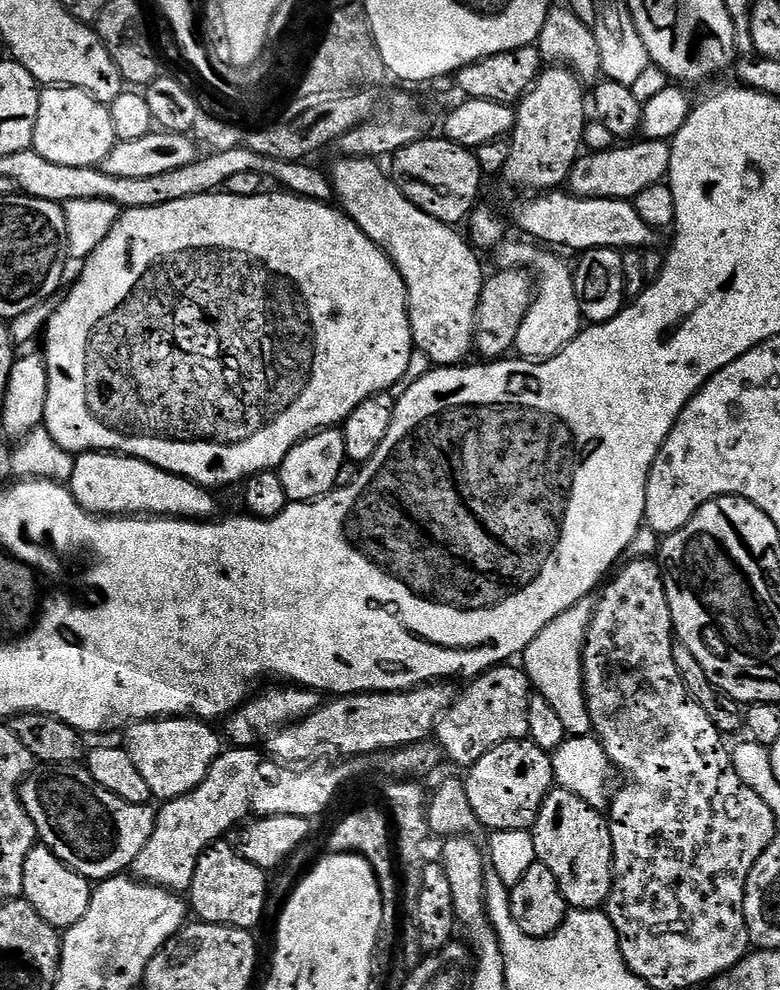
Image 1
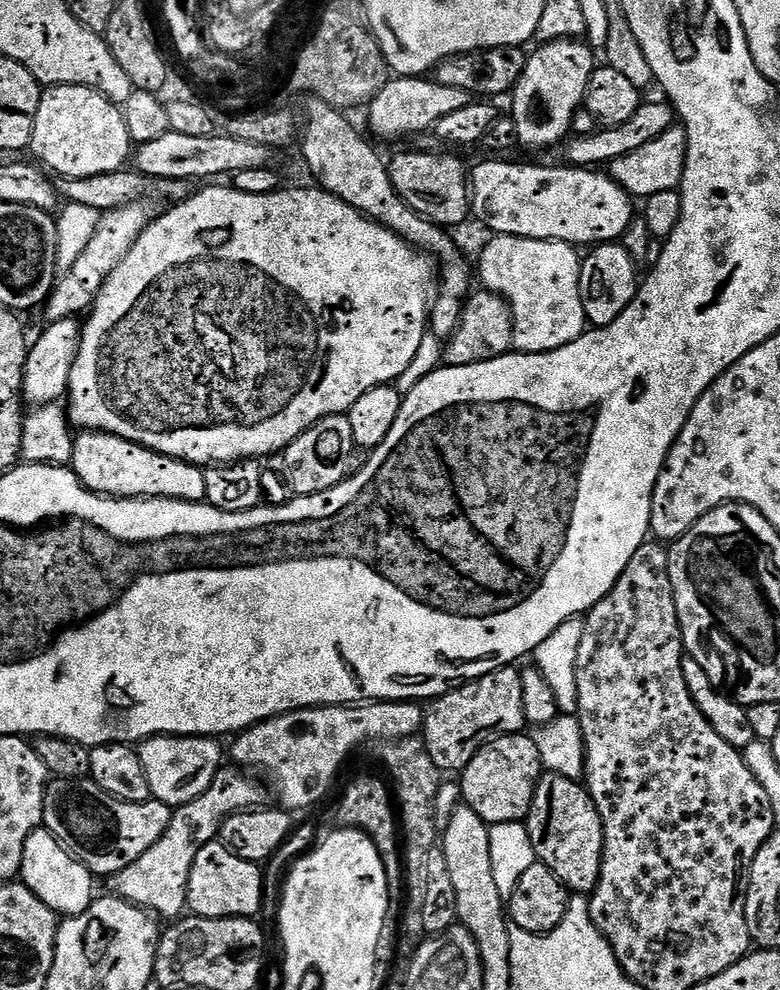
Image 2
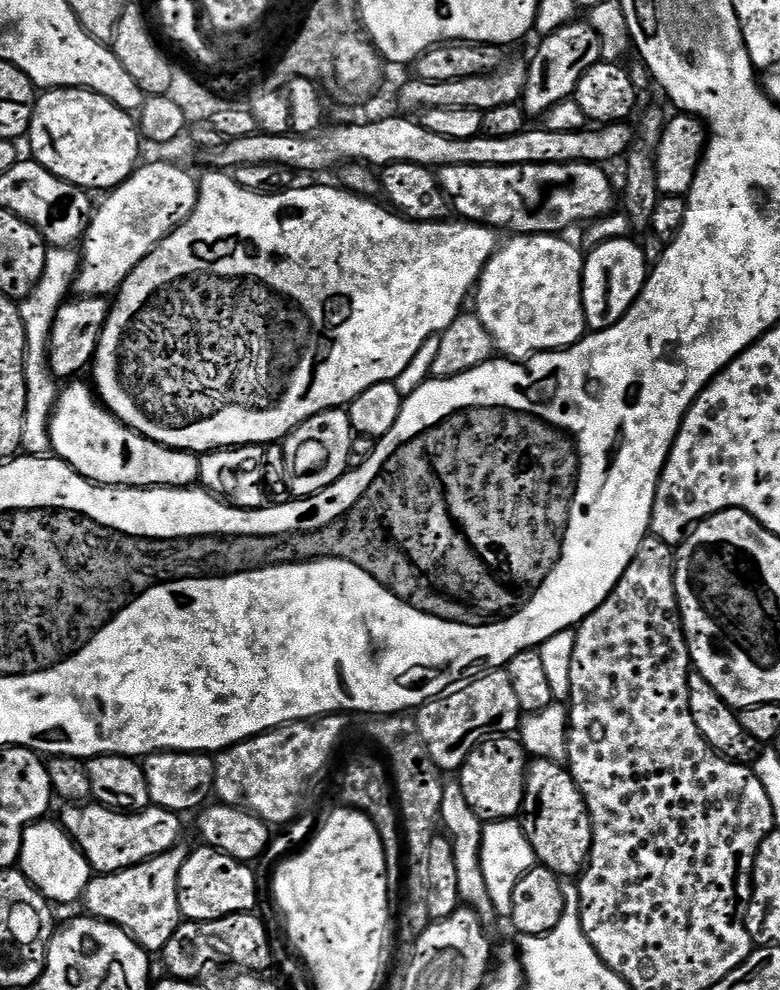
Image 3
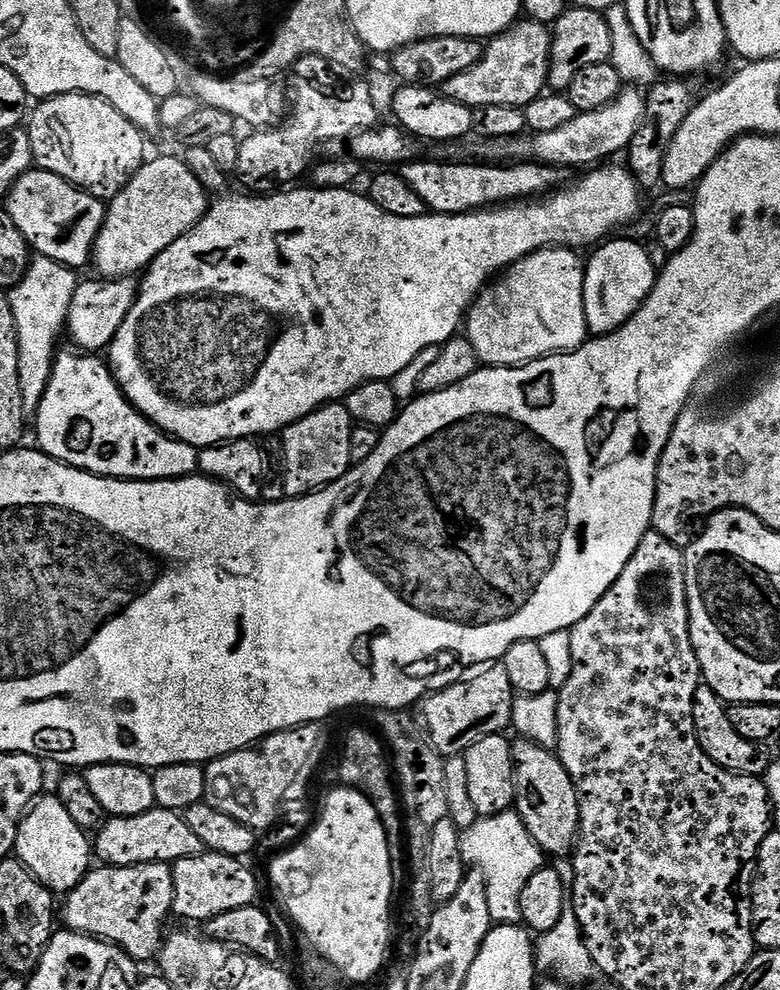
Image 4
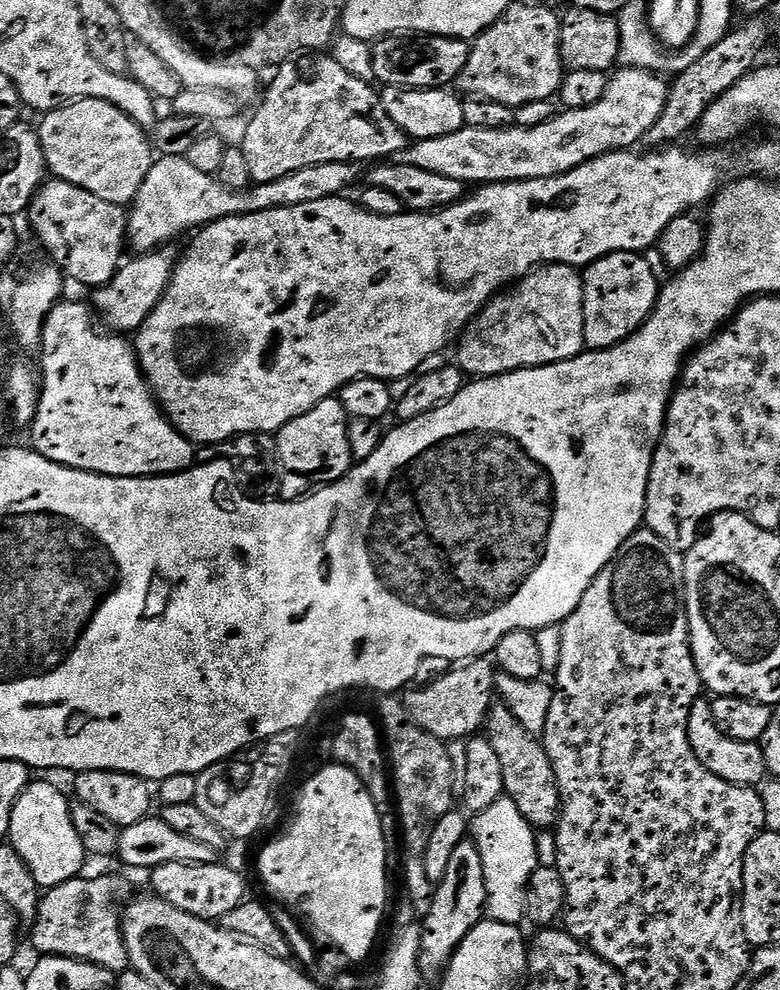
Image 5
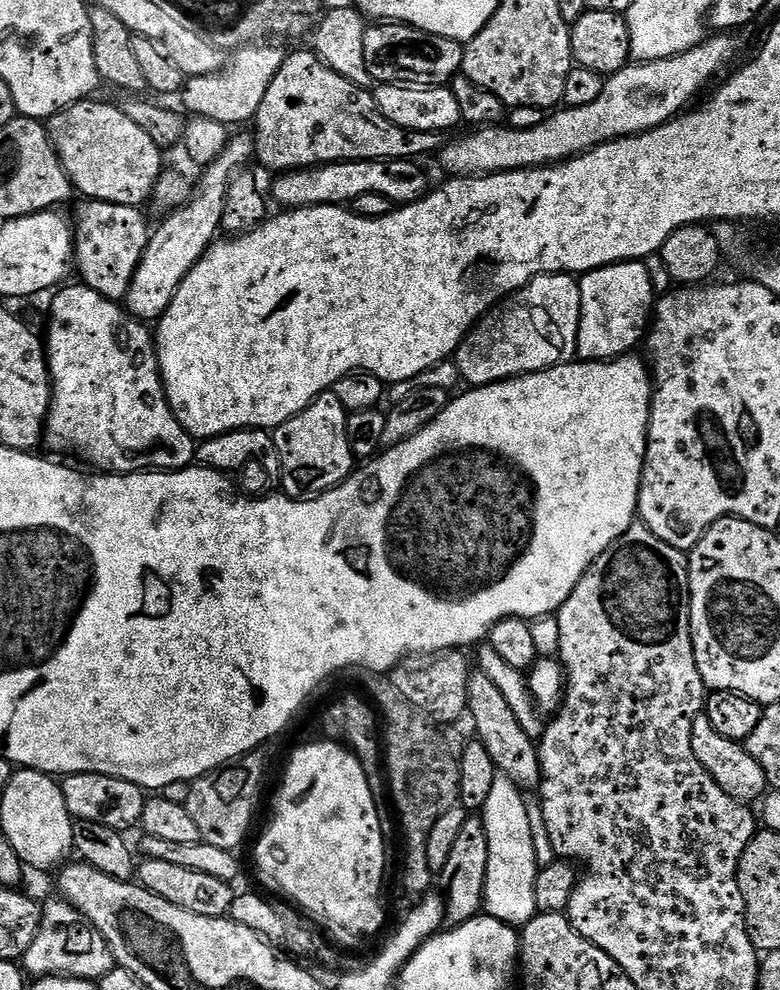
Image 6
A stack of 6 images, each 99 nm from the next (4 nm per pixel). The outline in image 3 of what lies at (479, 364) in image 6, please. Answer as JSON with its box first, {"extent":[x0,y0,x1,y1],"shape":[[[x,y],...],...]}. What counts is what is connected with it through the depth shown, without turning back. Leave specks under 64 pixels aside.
{"extent":[474,234,586,362],"shape":[[[516,234],[497,247],[496,253],[486,262],[486,266],[480,275],[480,282],[474,289],[474,300],[476,296],[476,308],[474,315],[486,326],[486,330],[492,339],[492,347],[501,357],[517,362],[523,362],[530,356],[535,356],[538,352],[559,352],[562,348],[571,348],[586,335],[586,325],[584,322],[584,311],[582,310],[582,278],[584,277],[584,257],[583,251],[579,252],[570,241],[564,240],[560,234]]]}

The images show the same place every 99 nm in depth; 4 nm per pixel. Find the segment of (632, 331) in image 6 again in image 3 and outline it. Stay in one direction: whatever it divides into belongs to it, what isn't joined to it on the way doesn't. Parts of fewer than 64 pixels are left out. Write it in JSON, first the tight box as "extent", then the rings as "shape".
{"extent":[582,240,650,332],"shape":[[[608,240],[584,257],[582,278],[582,310],[585,325],[593,332],[614,326],[630,310],[642,286],[648,281],[650,266],[644,257],[643,247],[632,240]]]}

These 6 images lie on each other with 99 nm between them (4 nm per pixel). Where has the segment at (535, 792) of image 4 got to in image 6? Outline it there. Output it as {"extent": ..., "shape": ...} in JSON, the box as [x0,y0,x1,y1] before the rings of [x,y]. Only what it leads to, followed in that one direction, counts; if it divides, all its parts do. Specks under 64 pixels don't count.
{"extent":[467,670,542,790],"shape":[[[479,670],[473,671],[468,679],[467,715],[472,716],[472,724],[476,727],[475,739],[480,740],[486,750],[490,750],[490,758],[494,758],[497,769],[510,777],[521,790],[539,789],[542,777],[537,741],[532,740],[526,730],[522,730],[522,725],[518,718],[514,718],[506,697],[500,693],[498,686],[494,686],[494,682]]]}

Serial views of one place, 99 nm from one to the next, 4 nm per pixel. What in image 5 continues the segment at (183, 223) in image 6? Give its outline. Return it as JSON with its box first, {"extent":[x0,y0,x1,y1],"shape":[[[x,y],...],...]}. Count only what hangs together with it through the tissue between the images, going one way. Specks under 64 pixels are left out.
{"extent":[90,246,178,333],"shape":[[[164,246],[157,251],[135,255],[134,260],[125,259],[111,282],[91,293],[90,304],[95,315],[102,320],[104,316],[105,322],[109,324],[107,327],[113,333],[135,333],[146,322],[146,318],[150,318],[154,306],[158,306],[166,294],[172,281],[172,272],[177,266],[177,256],[178,252],[172,246]]]}

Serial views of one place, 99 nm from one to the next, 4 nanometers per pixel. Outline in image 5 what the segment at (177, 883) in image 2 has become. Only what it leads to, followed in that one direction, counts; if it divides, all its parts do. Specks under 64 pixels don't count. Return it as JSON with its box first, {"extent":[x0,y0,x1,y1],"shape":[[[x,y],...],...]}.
{"extent":[31,876,129,974],"shape":[[[96,876],[93,880],[77,878],[67,880],[58,886],[47,889],[40,897],[40,907],[36,909],[36,919],[31,925],[32,944],[44,956],[65,956],[71,960],[84,960],[97,964],[99,968],[114,974],[129,971],[128,951],[124,941],[122,912],[116,903],[128,892],[128,884],[120,876]]]}

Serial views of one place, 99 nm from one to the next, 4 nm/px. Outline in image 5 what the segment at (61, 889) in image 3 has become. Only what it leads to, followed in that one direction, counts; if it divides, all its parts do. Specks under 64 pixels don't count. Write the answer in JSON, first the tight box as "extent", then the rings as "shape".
{"extent":[8,780,86,890],"shape":[[[40,780],[37,784],[36,781],[29,783],[28,789],[20,795],[10,818],[8,840],[12,849],[26,862],[30,874],[36,879],[41,889],[47,890],[67,880],[77,879],[83,873],[80,871],[84,868],[86,853],[78,838],[78,830],[74,830],[72,825],[70,800],[67,800],[48,780]]]}

